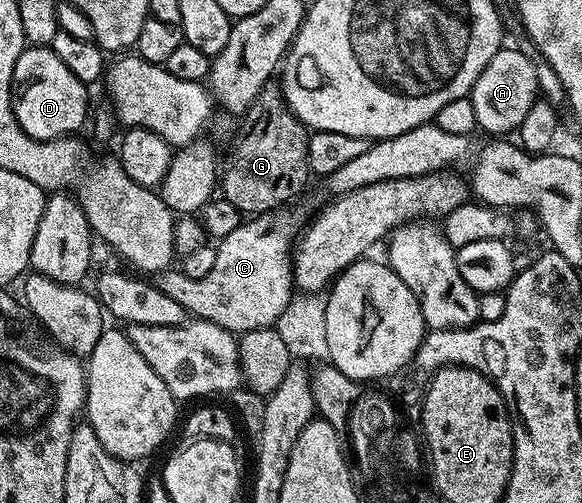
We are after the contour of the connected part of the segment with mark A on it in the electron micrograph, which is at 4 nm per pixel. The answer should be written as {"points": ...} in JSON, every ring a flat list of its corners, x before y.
{"points":[[502,48,497,55,483,68,481,75,475,80,471,91,475,120,478,127,486,130,489,136,509,136,523,124,527,112,532,110,534,102,539,98,539,81,533,62,521,50]]}

